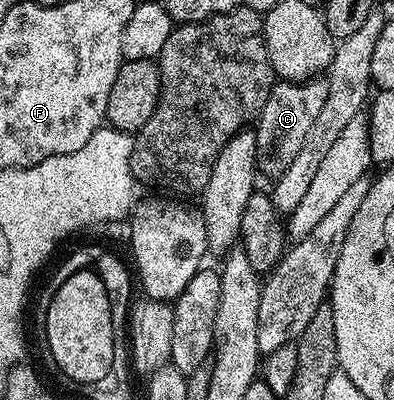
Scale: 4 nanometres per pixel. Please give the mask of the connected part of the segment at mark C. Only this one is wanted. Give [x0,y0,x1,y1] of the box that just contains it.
[255,78,328,178]

